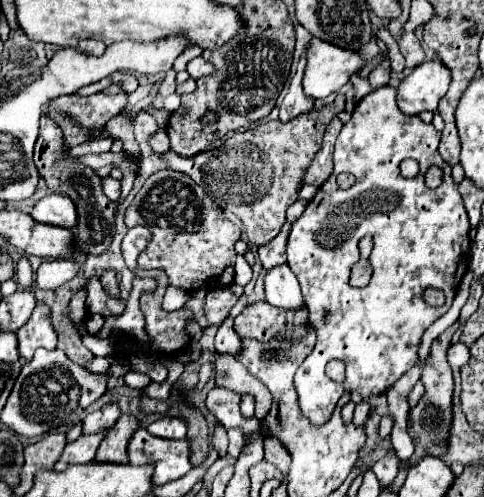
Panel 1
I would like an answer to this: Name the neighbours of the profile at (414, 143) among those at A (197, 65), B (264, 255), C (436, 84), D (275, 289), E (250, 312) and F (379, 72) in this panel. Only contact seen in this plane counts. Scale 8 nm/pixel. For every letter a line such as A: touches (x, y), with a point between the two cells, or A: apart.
A: apart
B: touches (286, 243)
C: touches (399, 107)
D: touches (297, 280)
E: touches (307, 313)
F: touches (380, 87)

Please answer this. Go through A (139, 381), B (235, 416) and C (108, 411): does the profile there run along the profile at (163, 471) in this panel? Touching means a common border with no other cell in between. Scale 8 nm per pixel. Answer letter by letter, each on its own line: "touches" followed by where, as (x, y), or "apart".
A: apart
B: apart
C: apart

